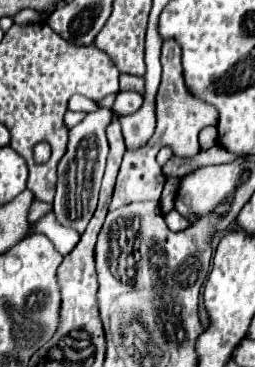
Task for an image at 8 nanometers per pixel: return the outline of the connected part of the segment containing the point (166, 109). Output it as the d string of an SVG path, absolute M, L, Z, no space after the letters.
M168 41L162 45L162 83L156 95L156 117L158 117L158 125L156 125L156 133L151 139L136 151L126 150L121 166L122 175L128 173L132 177L132 173L138 169L138 165L152 165L156 159L159 150L162 147L170 147L172 153L176 157L194 157L198 153L198 133L200 129L208 127L208 125L216 125L218 121L218 111L214 107L210 107L208 103L188 95L190 91L184 85L184 77L182 77L182 63L180 63L180 47L174 41Z

